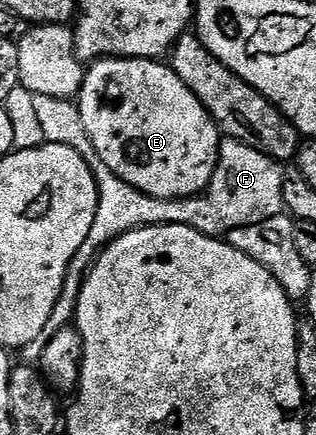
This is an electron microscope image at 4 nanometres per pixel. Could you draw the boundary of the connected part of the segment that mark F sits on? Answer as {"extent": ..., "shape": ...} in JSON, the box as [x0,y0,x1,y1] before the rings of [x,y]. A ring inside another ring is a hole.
{"extent":[30,94,285,337],"shape":[[[42,94],[32,96],[30,102],[32,116],[44,135],[43,139],[49,144],[70,146],[70,150],[78,150],[78,154],[82,154],[86,166],[90,166],[94,174],[99,196],[94,226],[90,226],[86,242],[82,242],[78,254],[74,254],[70,262],[64,279],[64,289],[50,314],[50,322],[46,322],[44,327],[45,337],[52,337],[73,323],[80,291],[96,257],[127,232],[150,226],[190,226],[207,236],[224,238],[230,230],[238,230],[238,226],[254,226],[285,211],[282,198],[284,168],[266,154],[243,144],[241,140],[225,139],[221,143],[218,166],[214,170],[211,182],[200,195],[188,196],[184,200],[154,198],[150,194],[142,194],[142,190],[118,178],[118,174],[114,174],[114,170],[110,170],[110,166],[102,162],[102,158],[90,142],[90,134],[86,134],[86,126],[82,126],[82,110],[75,99],[50,98],[50,94]]]}

